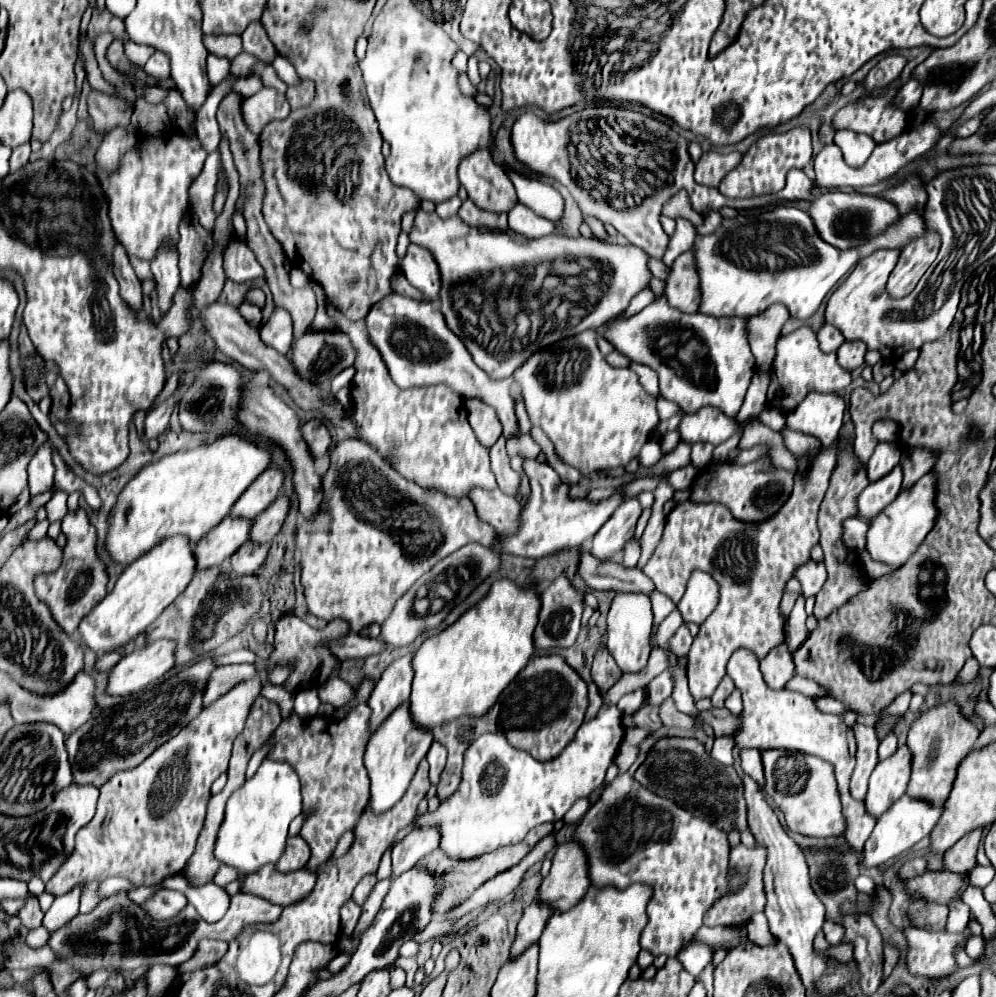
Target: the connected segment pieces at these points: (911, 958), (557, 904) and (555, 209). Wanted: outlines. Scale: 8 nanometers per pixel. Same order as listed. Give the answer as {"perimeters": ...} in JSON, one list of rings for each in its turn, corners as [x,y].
{"perimeters":[[[[905,926],[903,936],[907,940],[908,953],[905,960],[909,974],[923,976],[923,978],[929,978],[929,980],[941,980],[941,978],[951,976],[957,970],[957,962],[955,962],[953,951],[955,947],[963,947],[970,935],[969,928],[961,934],[953,934],[945,932],[945,930],[943,932],[927,932],[927,930],[917,930],[917,928]]],[[[571,838],[557,846],[549,876],[543,880],[537,898],[553,910],[569,910],[591,886],[583,846]]],[[[503,164],[503,170],[507,170],[509,180],[515,184],[515,192],[517,192],[519,202],[523,206],[531,208],[537,216],[551,220],[557,228],[561,218],[563,218],[563,198],[561,198],[561,194],[549,184],[521,176],[513,168],[509,168],[507,164]]]]}

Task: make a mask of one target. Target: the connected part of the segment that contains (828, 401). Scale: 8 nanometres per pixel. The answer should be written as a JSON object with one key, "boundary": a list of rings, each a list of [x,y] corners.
{"boundary":[[[809,392],[807,398],[795,408],[795,412],[789,412],[787,416],[787,428],[815,436],[823,446],[829,446],[843,424],[843,412],[845,412],[845,400],[839,394],[823,394],[823,392]]]}

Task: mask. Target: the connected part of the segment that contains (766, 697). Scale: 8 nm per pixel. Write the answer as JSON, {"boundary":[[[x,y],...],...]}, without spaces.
{"boundary":[[[737,650],[729,664],[727,674],[735,680],[735,686],[743,694],[743,712],[741,712],[741,730],[735,734],[735,744],[739,748],[755,748],[755,750],[767,750],[767,748],[787,748],[787,750],[799,750],[807,754],[815,754],[835,768],[835,778],[839,784],[839,794],[843,802],[843,816],[847,818],[847,834],[845,840],[857,850],[863,850],[865,840],[875,828],[875,816],[871,816],[865,810],[863,802],[857,802],[849,794],[849,780],[851,772],[855,768],[855,734],[853,730],[843,722],[841,716],[823,714],[807,696],[791,690],[769,690],[767,684],[761,680],[759,662],[749,650]]]}

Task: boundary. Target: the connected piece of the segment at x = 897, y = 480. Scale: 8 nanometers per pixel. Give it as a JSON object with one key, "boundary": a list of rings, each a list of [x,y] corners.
{"boundary":[[[895,466],[893,472],[889,472],[887,476],[883,476],[881,480],[869,484],[861,496],[859,496],[859,516],[861,518],[873,518],[877,516],[885,506],[889,506],[899,490],[901,490],[901,480],[903,480],[903,474],[901,474],[901,468]]]}

